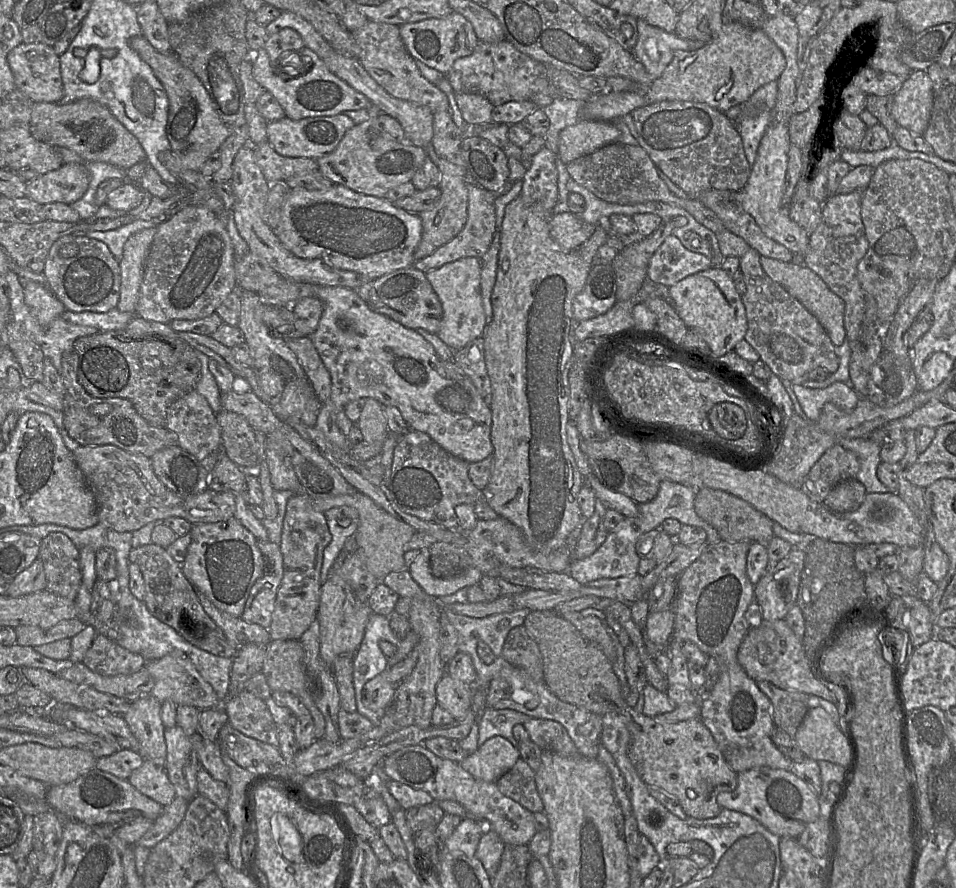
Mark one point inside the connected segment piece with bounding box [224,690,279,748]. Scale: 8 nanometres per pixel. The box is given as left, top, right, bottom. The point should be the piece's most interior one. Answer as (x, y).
(248, 714)

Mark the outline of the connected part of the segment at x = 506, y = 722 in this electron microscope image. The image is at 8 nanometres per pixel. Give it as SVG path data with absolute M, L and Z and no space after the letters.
M492 707L484 709L478 719L478 747L494 736L502 736L514 747L519 747L513 736L513 727L530 719L527 714L511 709L496 710Z

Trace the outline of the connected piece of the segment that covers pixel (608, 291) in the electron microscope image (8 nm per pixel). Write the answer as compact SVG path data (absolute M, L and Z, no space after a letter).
M595 264L582 291L573 299L573 316L579 322L588 320L606 313L616 302L616 275L612 264Z

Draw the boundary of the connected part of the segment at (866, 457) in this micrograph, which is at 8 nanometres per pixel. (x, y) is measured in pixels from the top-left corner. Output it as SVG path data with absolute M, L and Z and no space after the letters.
M845 438L838 443L857 456L860 469L855 478L865 486L867 493L889 492L888 487L877 477L877 468L882 462L880 451L883 442L879 438Z

